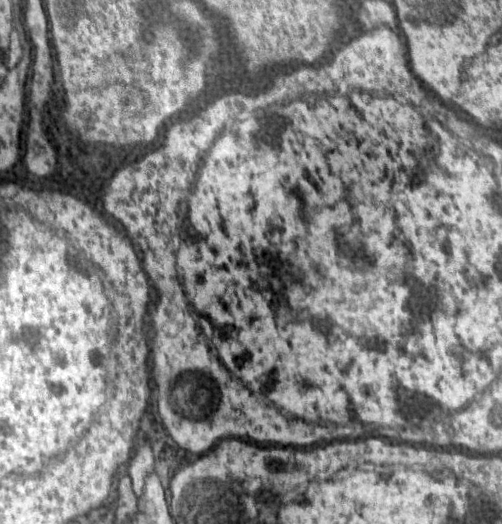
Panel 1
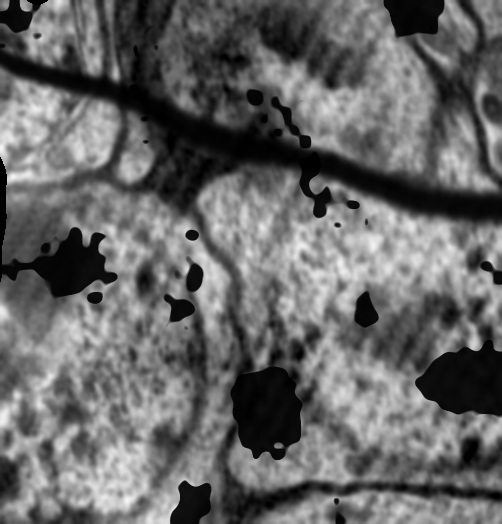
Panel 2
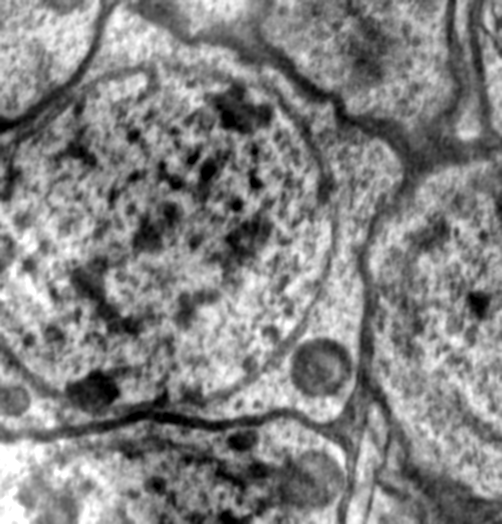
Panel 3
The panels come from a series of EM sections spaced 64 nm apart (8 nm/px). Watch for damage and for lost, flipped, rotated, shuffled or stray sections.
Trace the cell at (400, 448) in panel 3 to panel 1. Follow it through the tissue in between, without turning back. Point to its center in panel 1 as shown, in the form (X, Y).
(127, 501)

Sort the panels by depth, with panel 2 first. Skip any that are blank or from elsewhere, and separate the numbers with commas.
2, 1, 3

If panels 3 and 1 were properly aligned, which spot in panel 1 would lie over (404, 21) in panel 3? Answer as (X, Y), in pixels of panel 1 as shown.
(97, 52)

